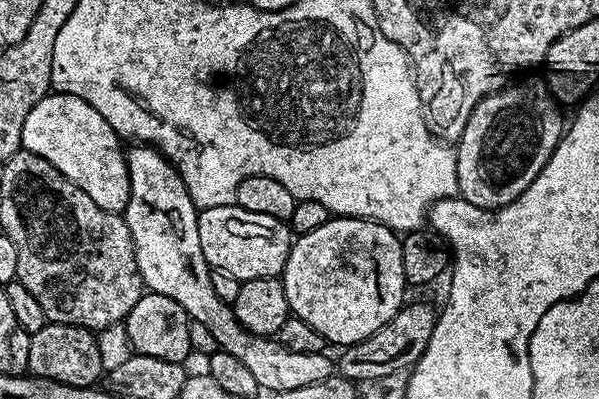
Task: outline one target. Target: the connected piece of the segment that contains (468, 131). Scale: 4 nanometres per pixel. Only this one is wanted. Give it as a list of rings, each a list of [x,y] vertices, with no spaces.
[[[544,77],[522,82],[481,98],[455,143],[457,194],[484,210],[511,204],[533,183],[563,137],[561,110]]]

